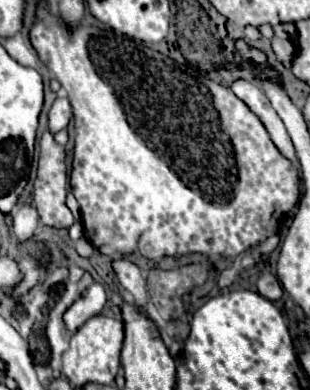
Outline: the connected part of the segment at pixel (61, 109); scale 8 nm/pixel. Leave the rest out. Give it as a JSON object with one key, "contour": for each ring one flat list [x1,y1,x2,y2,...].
{"contour":[[58,97,50,109,50,115,48,115,48,127,52,133,58,133,62,129,68,127,72,119,72,105,66,97]]}

